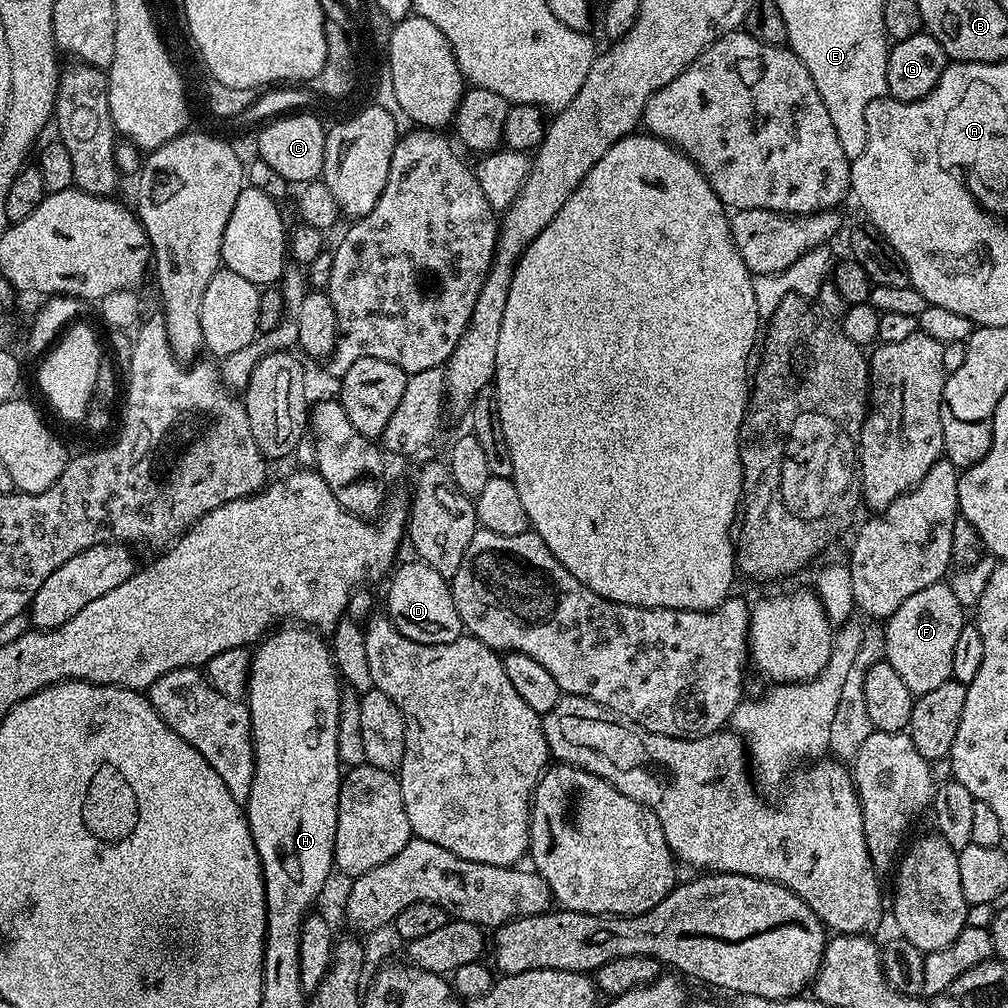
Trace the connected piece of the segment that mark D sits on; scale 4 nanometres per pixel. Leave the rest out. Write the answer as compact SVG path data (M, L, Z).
M401 563L391 573L390 579L387 581L389 584L386 615L392 619L394 626L402 634L406 634L406 638L419 644L454 642L465 631L465 626L460 620L458 606L454 606L449 581L428 564L415 563L404 565Z

